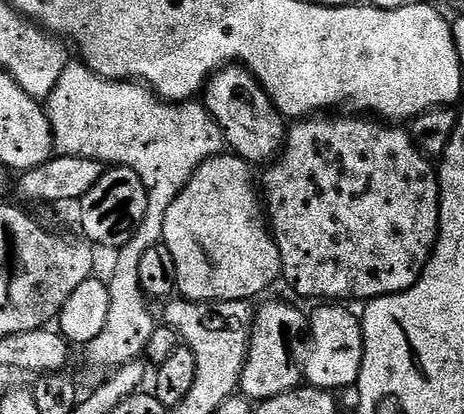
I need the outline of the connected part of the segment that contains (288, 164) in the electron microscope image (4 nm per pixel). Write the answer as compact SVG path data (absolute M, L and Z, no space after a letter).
M319 114L290 125L281 155L266 169L268 172L263 176L263 184L261 180L261 196L265 201L265 216L269 221L270 231L281 254L282 283L287 283L297 295L304 296L307 300L319 300L315 302L366 302L379 296L404 292L419 283L425 266L431 260L431 253L435 251L435 241L439 239L439 177L432 161L421 155L406 127L392 126L390 123L364 118L359 114L339 115L343 114Z

